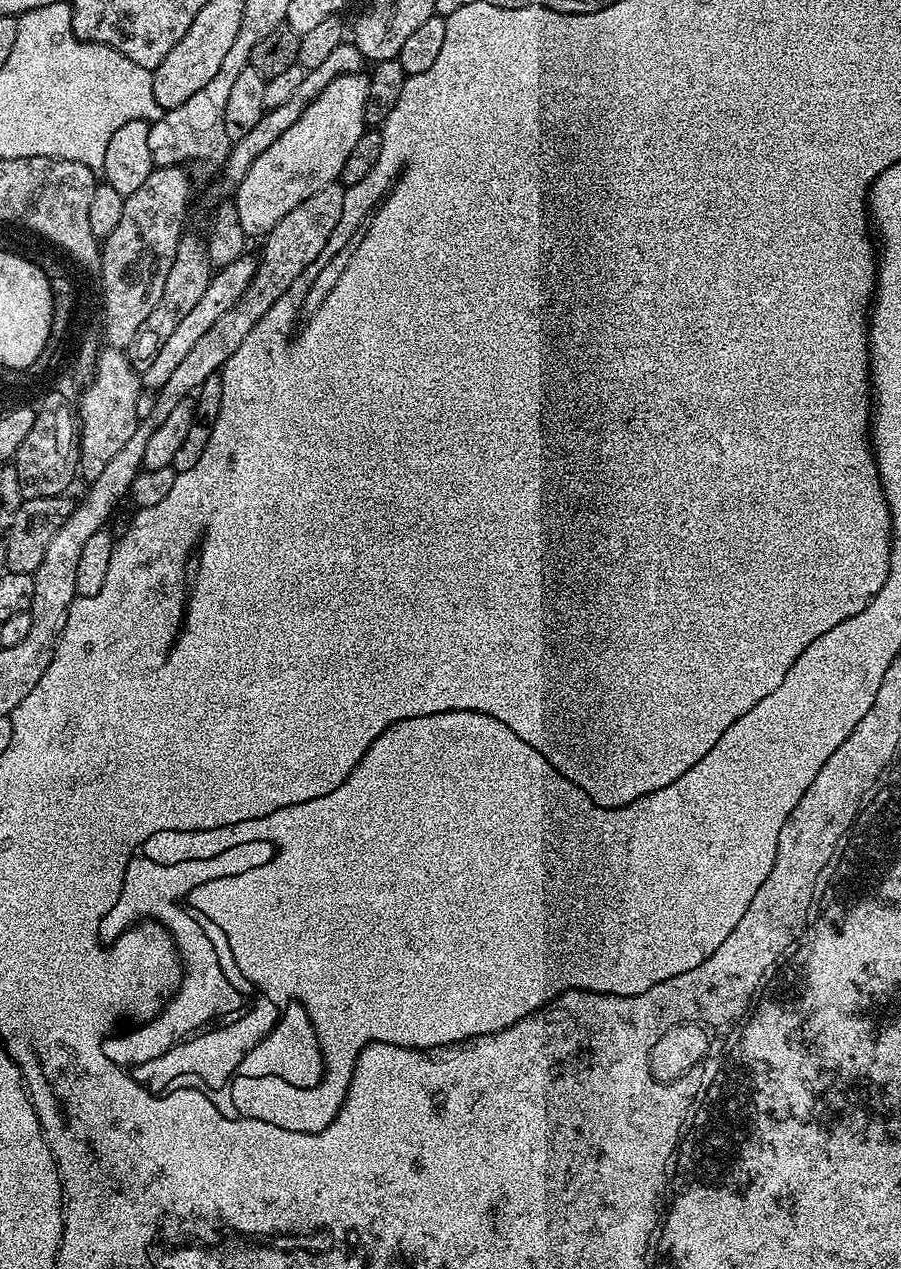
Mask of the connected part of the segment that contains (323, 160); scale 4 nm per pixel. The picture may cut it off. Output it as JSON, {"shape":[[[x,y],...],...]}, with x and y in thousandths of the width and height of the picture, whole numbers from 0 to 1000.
{"shape":[[[407,59],[371,61],[342,81],[340,87],[335,87],[331,95],[306,112],[291,118],[286,125],[282,125],[282,129],[273,134],[273,140],[260,148],[264,175],[272,187],[296,186],[313,172],[317,172],[317,169],[322,169],[322,165],[326,165],[326,162],[331,162],[331,159],[340,159],[340,156],[357,150],[357,147],[372,145],[378,141],[377,136],[388,118],[406,103],[407,70]]]}

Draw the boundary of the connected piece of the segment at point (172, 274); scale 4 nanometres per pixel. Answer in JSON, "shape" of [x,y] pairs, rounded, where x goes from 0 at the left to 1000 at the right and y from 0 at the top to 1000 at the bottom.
{"shape":[[[201,185],[198,191],[198,197],[193,200],[193,207],[184,216],[184,225],[180,225],[180,235],[175,235],[175,241],[166,244],[166,248],[162,250],[162,254],[158,254],[153,263],[149,263],[149,270],[140,276],[142,283],[147,289],[151,292],[159,291],[161,287],[165,287],[180,276],[180,270],[189,266],[193,257],[215,244],[215,240],[229,232],[229,225],[235,221],[238,217],[238,209],[231,205],[231,193],[225,188],[218,186]]]}

